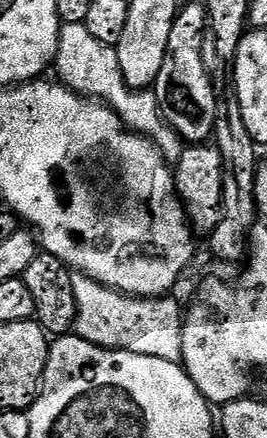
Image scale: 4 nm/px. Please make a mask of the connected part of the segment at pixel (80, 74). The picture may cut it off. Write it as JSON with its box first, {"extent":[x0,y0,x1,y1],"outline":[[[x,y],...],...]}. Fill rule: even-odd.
{"extent":[56,24,187,162],"outline":[[[62,24],[59,34],[59,46],[57,47],[56,79],[73,92],[80,93],[101,101],[103,104],[114,108],[119,118],[125,121],[134,132],[140,136],[152,138],[157,148],[170,162],[177,161],[187,144],[174,132],[170,124],[159,118],[159,105],[154,93],[149,90],[134,90],[125,84],[123,70],[121,69],[121,53],[114,45],[107,42],[99,42],[91,30],[87,30],[83,24]]]}

